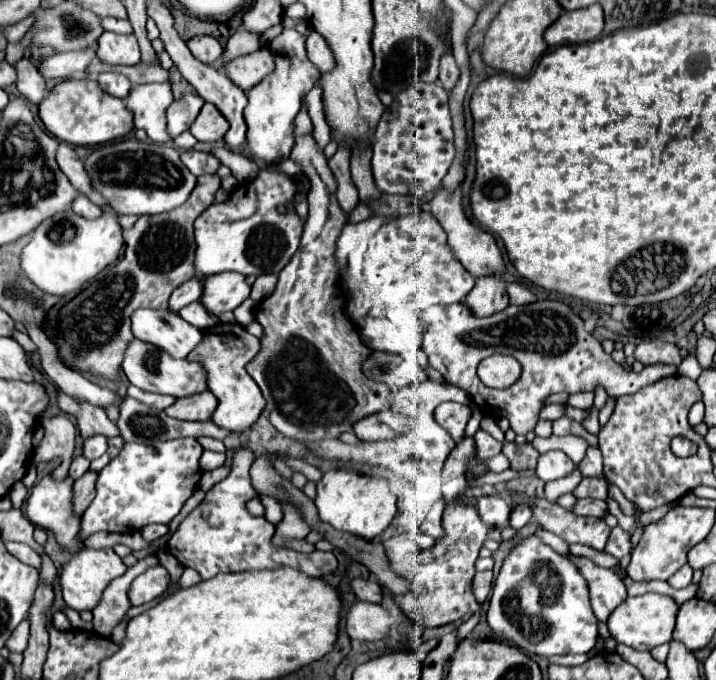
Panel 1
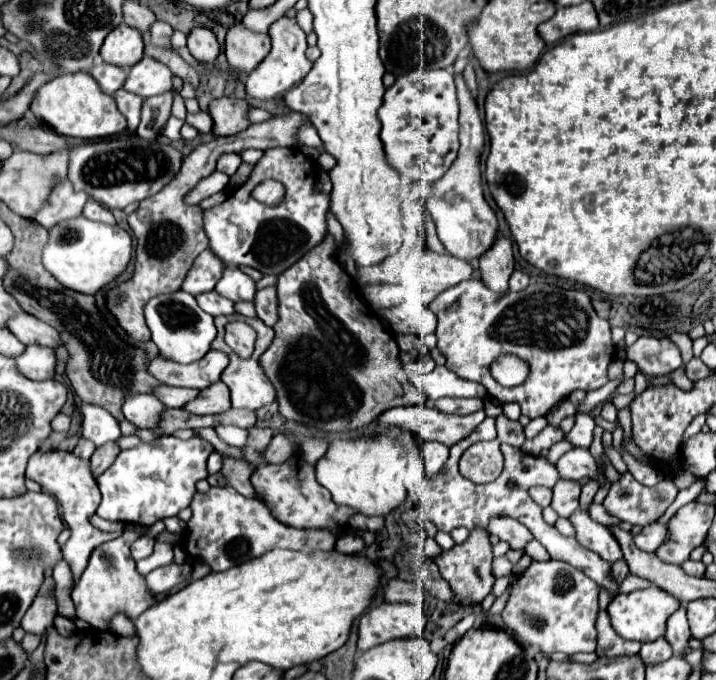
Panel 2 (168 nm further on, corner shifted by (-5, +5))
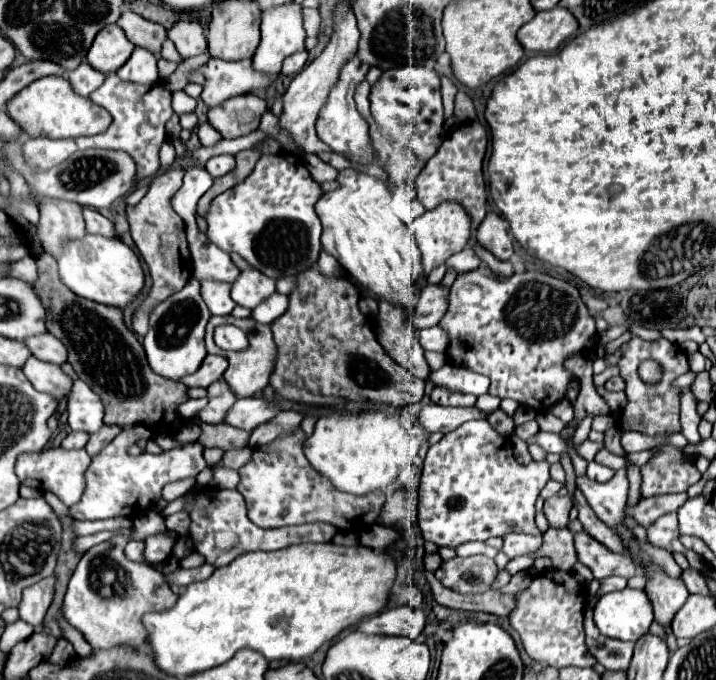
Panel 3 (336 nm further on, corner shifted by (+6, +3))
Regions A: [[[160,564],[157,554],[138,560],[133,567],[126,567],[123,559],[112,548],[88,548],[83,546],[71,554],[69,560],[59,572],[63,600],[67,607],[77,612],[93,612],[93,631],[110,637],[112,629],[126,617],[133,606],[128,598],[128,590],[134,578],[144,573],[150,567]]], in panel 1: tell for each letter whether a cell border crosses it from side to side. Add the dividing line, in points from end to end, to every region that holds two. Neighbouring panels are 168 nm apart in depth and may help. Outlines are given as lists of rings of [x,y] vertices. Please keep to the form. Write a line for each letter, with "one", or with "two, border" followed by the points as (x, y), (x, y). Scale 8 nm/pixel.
A: two, border (129, 567), (102, 591), (101, 598), (93, 611)

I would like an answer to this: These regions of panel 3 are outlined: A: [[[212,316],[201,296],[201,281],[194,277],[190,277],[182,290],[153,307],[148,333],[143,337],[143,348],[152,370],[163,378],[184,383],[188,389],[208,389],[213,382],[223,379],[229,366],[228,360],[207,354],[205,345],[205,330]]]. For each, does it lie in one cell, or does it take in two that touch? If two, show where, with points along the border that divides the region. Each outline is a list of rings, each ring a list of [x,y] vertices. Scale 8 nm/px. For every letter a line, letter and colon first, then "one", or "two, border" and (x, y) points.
A: two, border (207, 354), (197, 370), (188, 374), (182, 381)

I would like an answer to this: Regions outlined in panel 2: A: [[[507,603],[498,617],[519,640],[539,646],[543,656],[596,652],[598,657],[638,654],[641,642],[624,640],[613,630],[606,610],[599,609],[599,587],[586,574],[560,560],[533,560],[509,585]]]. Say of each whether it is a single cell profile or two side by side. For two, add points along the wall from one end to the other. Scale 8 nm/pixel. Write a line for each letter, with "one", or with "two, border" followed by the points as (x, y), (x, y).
A: two, border (600, 610), (595, 621), (596, 651)

